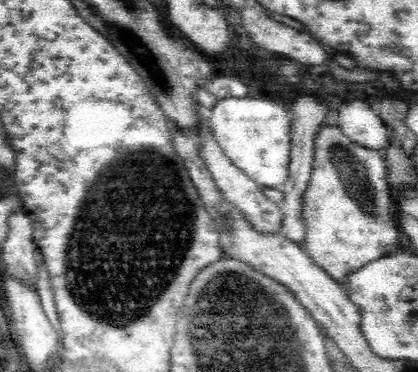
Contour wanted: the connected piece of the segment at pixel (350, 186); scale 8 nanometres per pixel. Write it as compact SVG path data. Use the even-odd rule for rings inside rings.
M325 124L319 129L314 138L312 177L303 193L301 220L306 226L303 247L313 262L339 284L346 281L350 272L400 249L395 196L390 188L387 164L381 151L351 141L337 126Z

